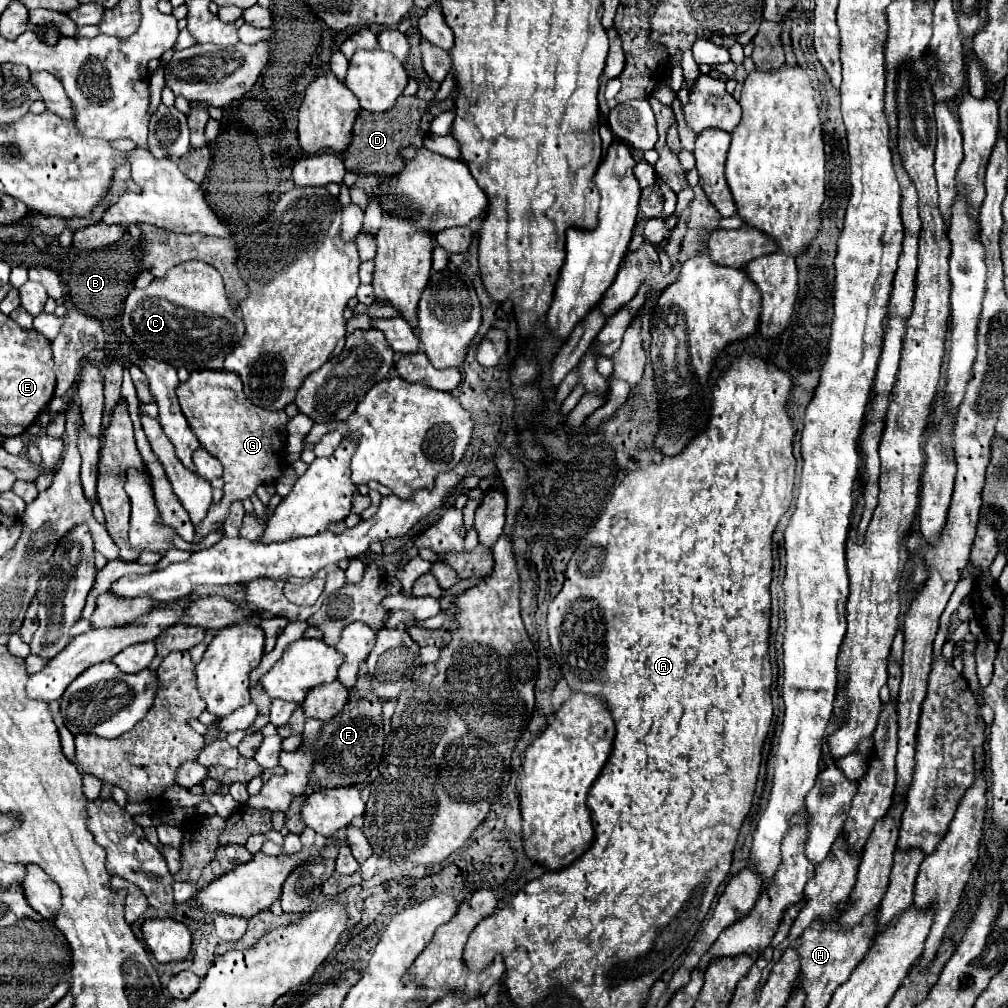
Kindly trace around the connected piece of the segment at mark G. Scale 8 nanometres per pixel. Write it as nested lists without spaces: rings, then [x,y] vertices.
[[[192,372],[190,378],[178,386],[176,394],[196,438],[224,466],[224,498],[210,507],[198,528],[198,534],[208,536],[224,526],[234,500],[244,500],[254,494],[256,486],[272,483],[272,464],[276,464],[276,450],[284,450],[288,438],[286,424],[290,418],[284,410],[270,412],[254,406],[246,398],[240,378],[234,372]]]

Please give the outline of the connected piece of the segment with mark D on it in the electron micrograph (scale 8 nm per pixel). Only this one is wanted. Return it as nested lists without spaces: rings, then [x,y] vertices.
[[[400,96],[396,106],[376,114],[376,112],[360,112],[358,122],[352,132],[352,144],[342,154],[342,160],[348,170],[356,170],[360,174],[376,172],[376,174],[398,174],[404,168],[404,158],[400,156],[400,148],[422,148],[422,116],[426,116],[430,102],[418,96]]]

